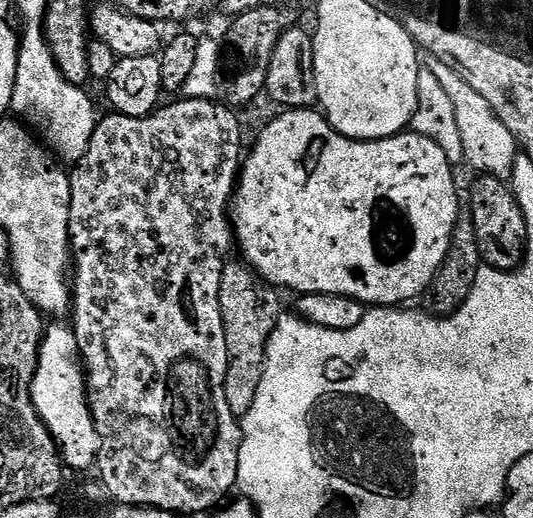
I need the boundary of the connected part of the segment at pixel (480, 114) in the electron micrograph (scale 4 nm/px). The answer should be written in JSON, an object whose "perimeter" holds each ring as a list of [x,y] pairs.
{"perimeter":[[[422,52],[419,57],[419,66],[422,70],[429,71],[445,91],[445,95],[453,105],[459,137],[461,137],[463,160],[466,166],[471,165],[475,170],[500,179],[510,178],[511,164],[515,162],[516,154],[503,153],[503,137],[505,130],[500,119],[481,95],[473,87],[465,83],[455,71],[441,63],[437,56]]]}

